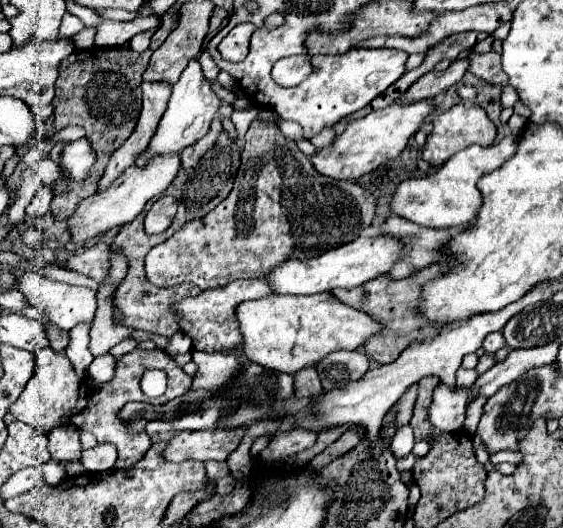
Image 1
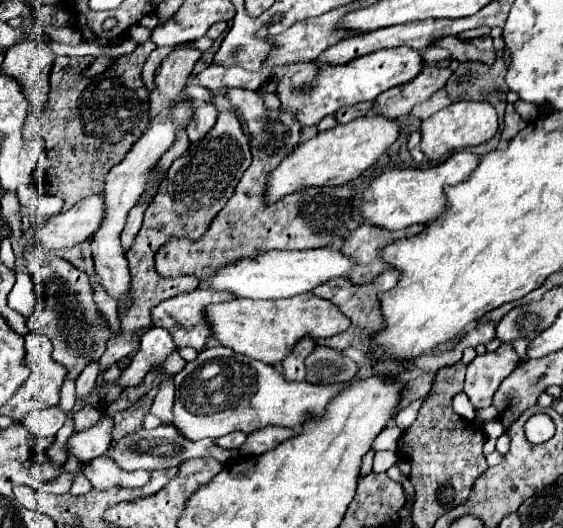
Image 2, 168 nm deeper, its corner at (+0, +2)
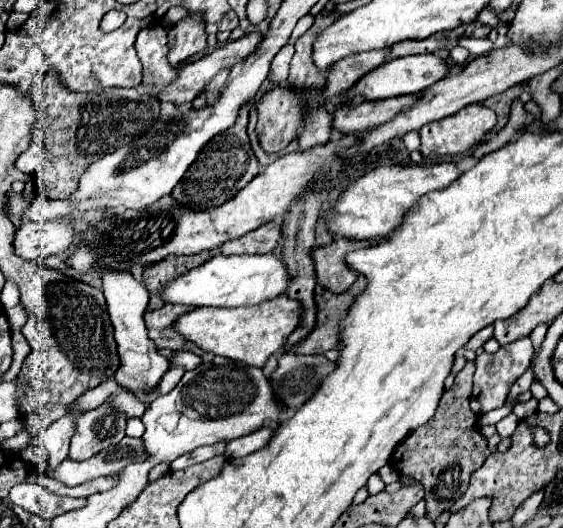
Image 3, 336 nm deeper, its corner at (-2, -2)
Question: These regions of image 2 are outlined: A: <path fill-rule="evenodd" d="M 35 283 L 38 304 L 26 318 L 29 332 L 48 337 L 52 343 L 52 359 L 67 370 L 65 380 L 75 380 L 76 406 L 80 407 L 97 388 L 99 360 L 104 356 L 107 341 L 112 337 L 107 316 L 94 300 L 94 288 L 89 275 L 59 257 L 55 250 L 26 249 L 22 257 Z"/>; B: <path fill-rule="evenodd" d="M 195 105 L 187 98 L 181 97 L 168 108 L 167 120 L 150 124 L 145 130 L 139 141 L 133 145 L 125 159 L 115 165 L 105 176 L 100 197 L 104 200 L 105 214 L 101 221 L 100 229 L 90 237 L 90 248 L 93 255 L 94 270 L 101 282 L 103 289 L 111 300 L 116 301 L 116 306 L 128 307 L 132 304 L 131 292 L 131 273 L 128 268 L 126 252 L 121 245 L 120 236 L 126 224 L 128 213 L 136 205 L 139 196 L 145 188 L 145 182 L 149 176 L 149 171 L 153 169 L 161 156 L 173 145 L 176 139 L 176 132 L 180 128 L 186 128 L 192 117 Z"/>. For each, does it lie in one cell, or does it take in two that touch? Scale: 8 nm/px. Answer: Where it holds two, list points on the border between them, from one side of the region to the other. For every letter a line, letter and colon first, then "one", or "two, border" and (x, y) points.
A: two, border (97, 362), (95, 360), (91, 361), (80, 372), (76, 380)
B: one

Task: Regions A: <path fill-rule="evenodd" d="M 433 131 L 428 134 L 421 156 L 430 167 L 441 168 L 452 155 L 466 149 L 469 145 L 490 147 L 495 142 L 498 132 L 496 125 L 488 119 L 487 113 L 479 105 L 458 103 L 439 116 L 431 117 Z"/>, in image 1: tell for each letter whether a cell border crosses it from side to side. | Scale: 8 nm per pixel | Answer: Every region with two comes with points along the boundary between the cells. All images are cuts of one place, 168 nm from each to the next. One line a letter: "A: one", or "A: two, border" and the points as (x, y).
A: one

